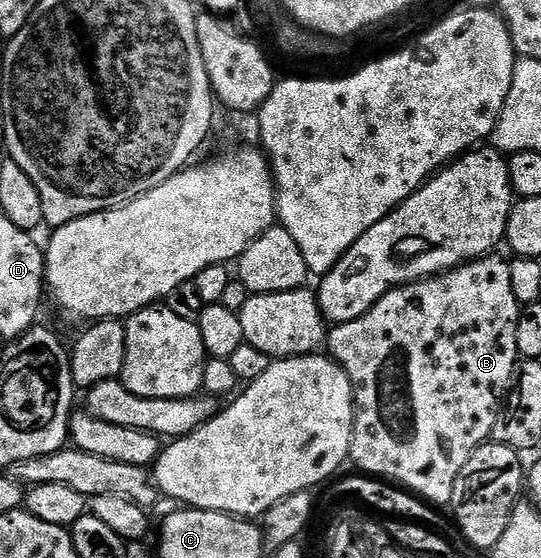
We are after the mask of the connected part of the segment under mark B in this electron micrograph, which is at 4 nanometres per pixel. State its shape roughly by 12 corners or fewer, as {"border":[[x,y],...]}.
{"border":[[509,263],[393,288],[328,332],[351,465],[449,505],[494,435]]}

